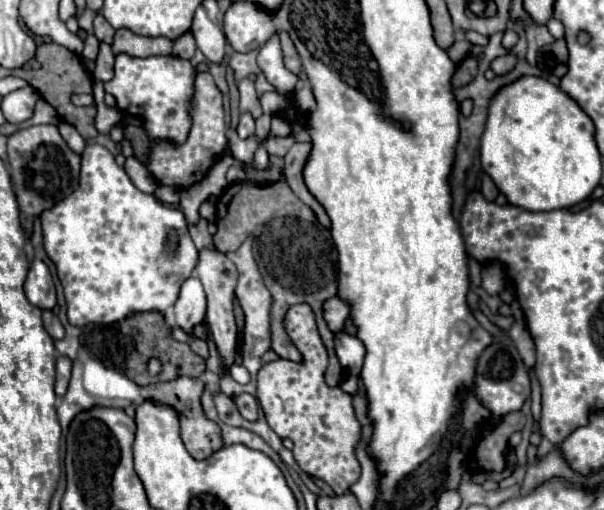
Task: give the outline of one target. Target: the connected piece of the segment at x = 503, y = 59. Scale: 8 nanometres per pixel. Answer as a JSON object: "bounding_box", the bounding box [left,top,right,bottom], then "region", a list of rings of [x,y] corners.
{"bounding_box":[490,52,517,75],"region":[[[511,52],[504,56],[498,57],[492,61],[490,68],[497,75],[503,75],[511,71],[517,63],[517,57]]]}

